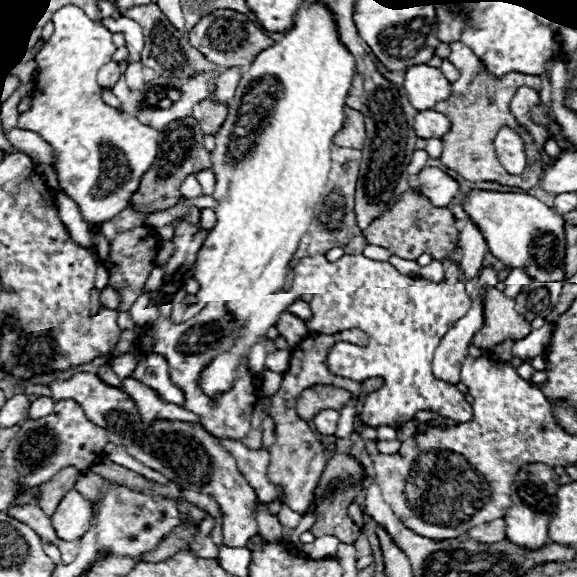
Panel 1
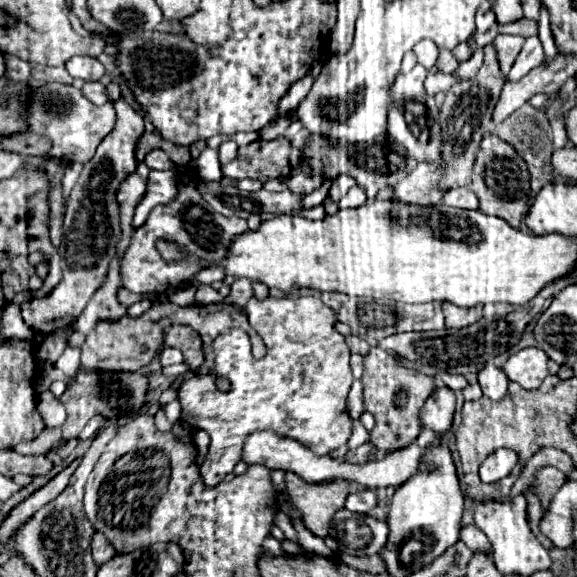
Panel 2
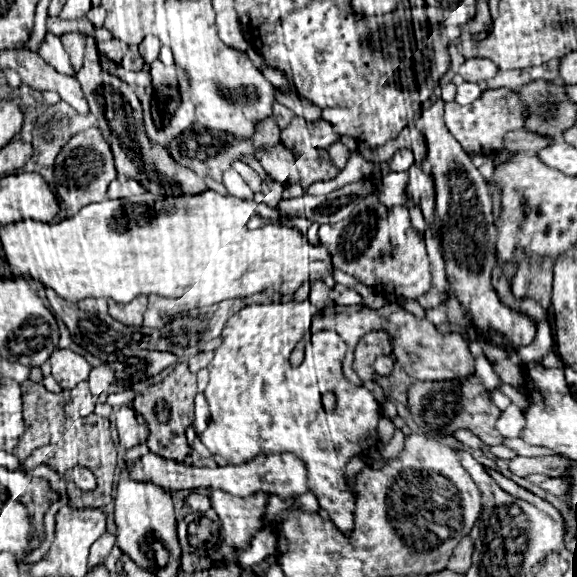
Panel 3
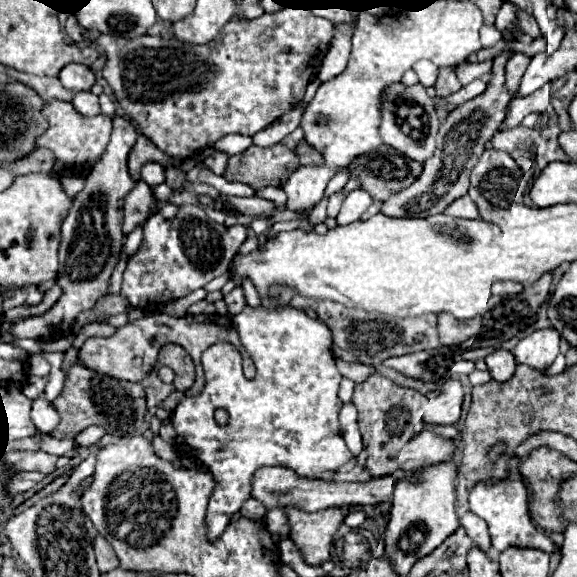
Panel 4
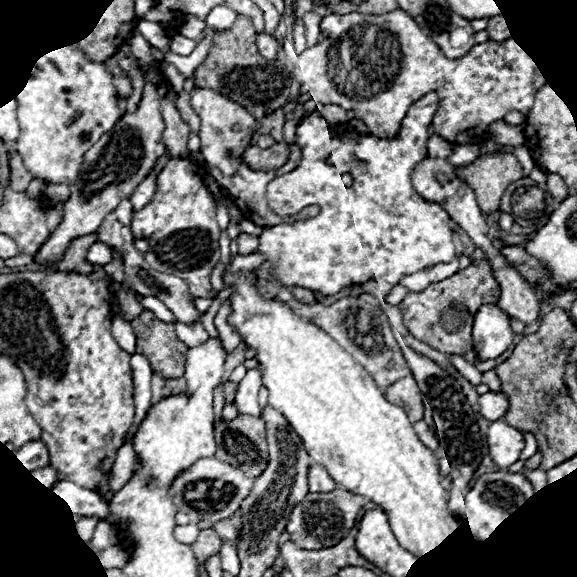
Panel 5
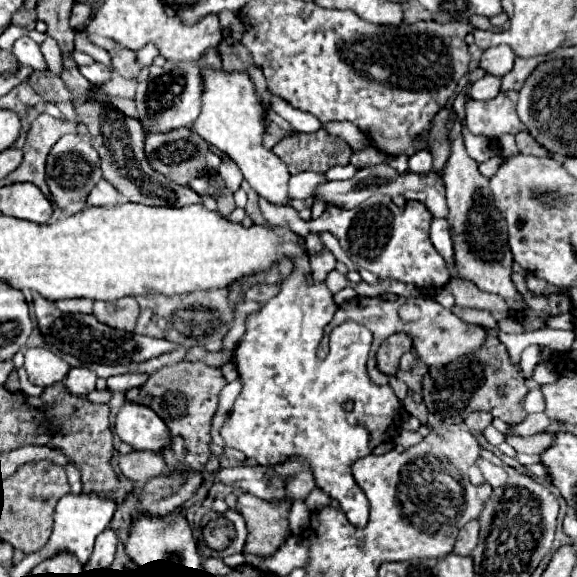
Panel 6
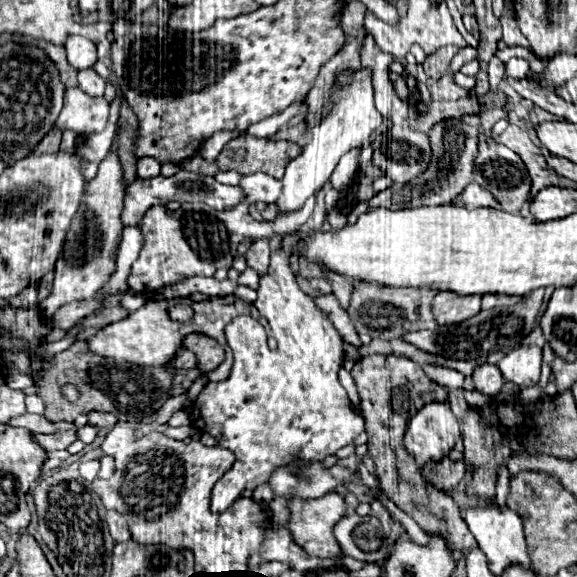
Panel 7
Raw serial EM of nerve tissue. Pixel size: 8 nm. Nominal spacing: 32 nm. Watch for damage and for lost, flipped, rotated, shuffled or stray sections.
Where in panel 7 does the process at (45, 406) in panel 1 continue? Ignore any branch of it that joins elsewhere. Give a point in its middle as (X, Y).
(90, 80)

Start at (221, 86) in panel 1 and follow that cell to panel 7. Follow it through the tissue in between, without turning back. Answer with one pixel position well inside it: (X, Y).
(476, 195)

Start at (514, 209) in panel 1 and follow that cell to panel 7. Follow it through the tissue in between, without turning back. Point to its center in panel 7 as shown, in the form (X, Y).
(414, 570)

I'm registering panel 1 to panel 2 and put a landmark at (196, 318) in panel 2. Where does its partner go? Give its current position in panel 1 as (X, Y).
(299, 380)

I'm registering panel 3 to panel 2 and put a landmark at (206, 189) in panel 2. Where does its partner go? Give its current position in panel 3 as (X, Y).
(355, 192)

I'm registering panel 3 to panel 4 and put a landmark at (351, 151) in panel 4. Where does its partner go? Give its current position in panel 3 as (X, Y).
(229, 128)

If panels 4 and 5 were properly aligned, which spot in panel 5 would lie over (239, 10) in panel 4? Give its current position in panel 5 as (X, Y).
(23, 425)

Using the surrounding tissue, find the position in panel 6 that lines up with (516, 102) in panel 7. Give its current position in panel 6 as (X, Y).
(34, 87)

